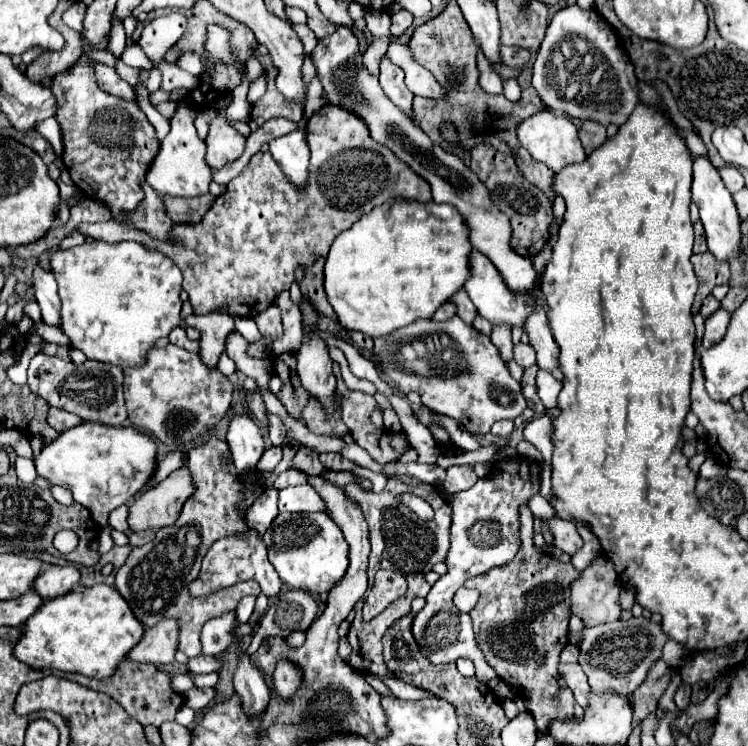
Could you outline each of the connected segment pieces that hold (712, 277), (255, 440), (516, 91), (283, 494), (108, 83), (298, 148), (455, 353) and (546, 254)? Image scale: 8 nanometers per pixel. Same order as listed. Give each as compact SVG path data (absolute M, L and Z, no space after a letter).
M708 251L702 255L692 255L692 265L700 283L692 305L692 313L698 313L702 301L712 293L712 287L730 281L730 269L726 265L716 265L716 259Z
M236 415L230 421L226 441L230 445L232 461L234 461L238 475L256 469L256 465L264 453L264 439L262 439L262 431L254 419L250 419L248 415Z
M504 79L502 85L504 85L504 97L506 99L510 99L510 101L518 101L520 99L520 87L518 87L516 79Z
M310 483L304 485L296 485L296 487L286 487L280 491L280 503L278 503L280 511L326 511L326 503L322 501L322 497L316 493L316 489L312 489Z
M96 63L94 67L96 67L96 81L102 91L106 91L110 95L118 95L124 101L136 101L134 89L126 81L122 81L112 67L102 65L102 63Z
M292 131L278 139L270 141L270 153L288 183L296 189L304 189L308 183L308 165L310 165L310 149L306 145L304 131Z
M452 317L448 321L434 321L434 319L412 321L404 329L396 329L388 333L388 337L376 337L372 353L380 369L394 381L396 389L402 395L416 391L428 409L434 409L442 415L458 419L474 435L484 435L490 431L494 421L516 419L526 409L522 387L510 375L506 363L500 361L498 349L492 345L490 337L482 335L472 325L460 321L460 317Z
M544 245L542 251L536 257L532 257L532 267L534 267L534 271L536 271L538 277L544 273L546 265L550 263L550 259L552 259L552 247L550 245Z

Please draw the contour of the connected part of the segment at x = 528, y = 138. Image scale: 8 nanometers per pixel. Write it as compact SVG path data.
M540 111L528 119L524 119L518 125L518 139L520 145L540 163L544 163L548 169L552 169L554 173L562 171L564 167L572 165L572 163L580 163L586 159L586 153L580 145L578 133L576 133L576 125L566 117L566 115L554 115L552 111Z

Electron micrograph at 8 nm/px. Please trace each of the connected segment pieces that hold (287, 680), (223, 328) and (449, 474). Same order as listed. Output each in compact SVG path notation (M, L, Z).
M280 661L276 665L276 671L274 671L274 687L276 687L276 691L284 699L288 699L288 697L292 697L296 693L298 685L300 685L300 671L296 667L292 667L292 663Z
M208 313L208 315L190 315L184 319L186 327L200 329L200 359L206 367L214 369L220 355L224 353L226 335L234 329L234 319L226 313Z
M456 465L450 467L446 471L446 481L444 481L444 489L454 495L458 491L466 491L470 489L474 483L478 481L478 475L474 473L472 465Z

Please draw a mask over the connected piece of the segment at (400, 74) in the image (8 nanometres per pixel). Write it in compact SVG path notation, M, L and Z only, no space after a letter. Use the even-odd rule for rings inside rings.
M382 59L380 65L380 87L384 89L384 93L388 95L388 99L408 117L414 119L414 111L412 111L412 97L414 93L406 87L404 83L404 71L390 63L388 59Z

